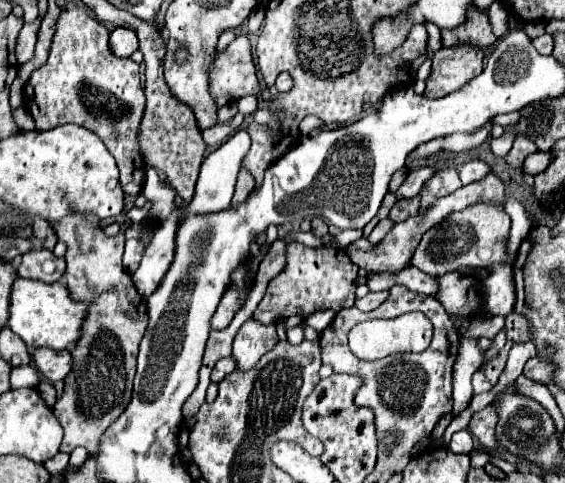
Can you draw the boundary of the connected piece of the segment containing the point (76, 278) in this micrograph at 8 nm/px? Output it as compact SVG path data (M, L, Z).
M68 217L64 225L54 225L54 229L58 239L68 245L64 255L66 261L48 249L34 249L22 255L18 277L54 283L66 269L64 277L68 281L70 297L88 305L80 339L72 351L74 365L64 377L64 395L56 401L54 415L64 429L62 453L70 453L78 445L86 447L88 453L94 453L104 429L120 417L124 405L130 401L136 353L148 325L146 299L136 293L128 271L122 267L124 233L106 237L98 227L98 221L80 221L80 217Z

